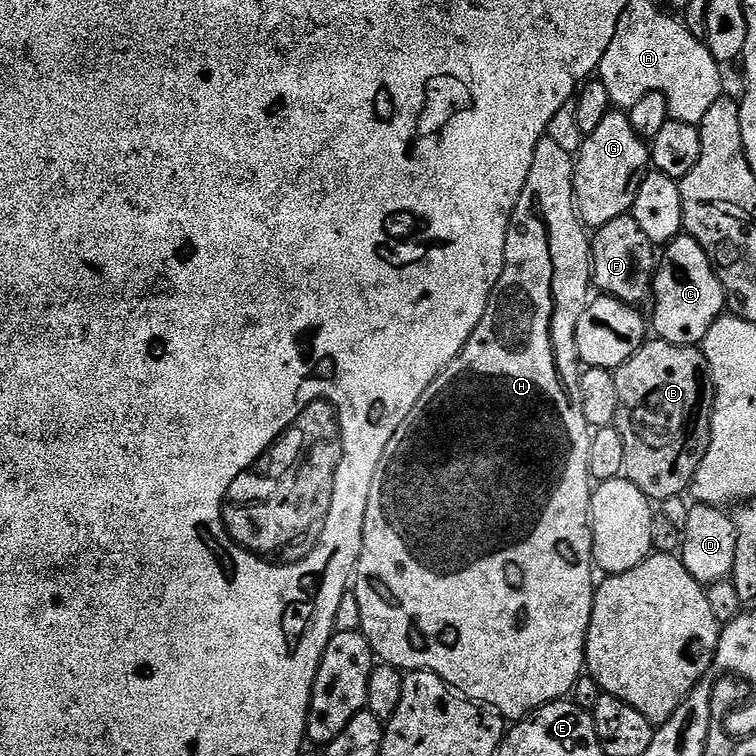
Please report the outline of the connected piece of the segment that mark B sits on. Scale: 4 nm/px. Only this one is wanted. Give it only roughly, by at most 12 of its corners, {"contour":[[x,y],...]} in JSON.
{"contour":[[649,339],[615,369],[623,479],[689,491],[708,449],[704,353]]}

